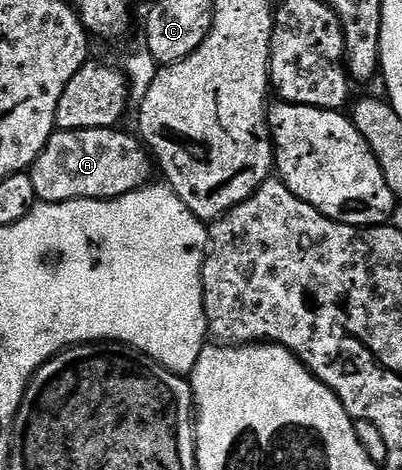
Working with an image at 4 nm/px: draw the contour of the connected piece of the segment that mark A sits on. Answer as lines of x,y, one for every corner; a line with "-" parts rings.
90,128
89,130
57,129
44,145
44,151
38,155
30,167
32,183
37,199
46,202
73,202
93,198
107,202
110,198
121,198
153,181
154,159
147,146
135,133
127,134
121,128

